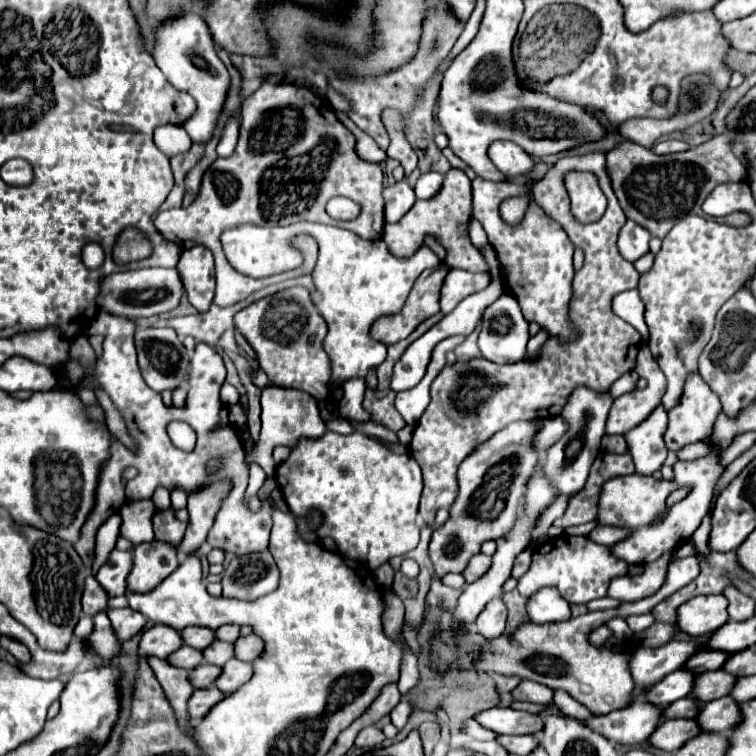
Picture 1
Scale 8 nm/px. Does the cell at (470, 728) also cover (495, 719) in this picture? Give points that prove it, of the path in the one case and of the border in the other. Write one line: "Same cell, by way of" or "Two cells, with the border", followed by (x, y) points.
Two cells, with the border (474, 719), (474, 721), (477, 721), (479, 724), (482, 724), (483, 726), (486, 726), (487, 728), (494, 730), (498, 735)

